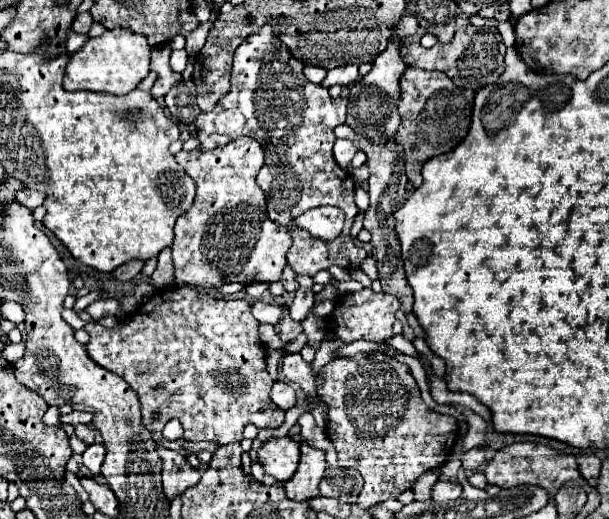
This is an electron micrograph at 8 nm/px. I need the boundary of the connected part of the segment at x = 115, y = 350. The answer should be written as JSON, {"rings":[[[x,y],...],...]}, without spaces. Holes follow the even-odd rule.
{"rings":[[[180,286],[180,288],[168,288],[164,292],[154,292],[144,304],[138,306],[138,310],[124,322],[120,322],[118,326],[114,328],[104,328],[100,326],[98,322],[88,322],[84,326],[84,330],[90,334],[90,342],[86,346],[86,352],[88,356],[102,368],[122,376],[130,386],[132,390],[138,394],[140,398],[140,406],[142,406],[142,424],[150,430],[150,432],[156,432],[156,430],[162,430],[166,426],[168,420],[172,418],[178,418],[180,424],[184,426],[184,438],[190,440],[190,442],[202,442],[202,440],[208,440],[208,442],[216,442],[220,446],[224,444],[234,444],[234,442],[242,442],[242,430],[246,428],[246,424],[254,424],[256,428],[278,428],[282,422],[284,422],[284,412],[282,410],[276,410],[272,406],[272,400],[268,396],[268,370],[266,370],[266,348],[264,344],[260,342],[260,336],[258,336],[258,320],[252,316],[252,306],[248,300],[218,300],[218,298],[212,298],[208,296],[206,292],[198,290],[198,288],[192,288],[192,286]],[[158,412],[158,416],[154,418],[152,414]]]}

